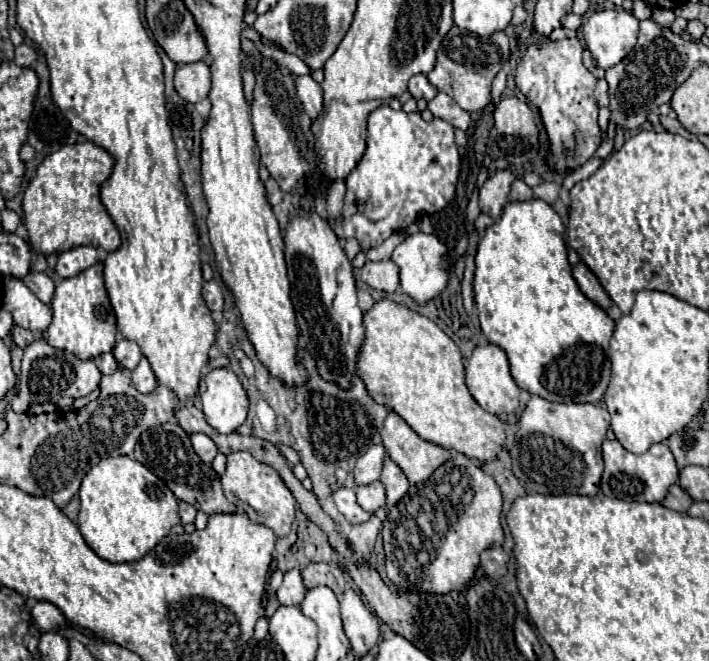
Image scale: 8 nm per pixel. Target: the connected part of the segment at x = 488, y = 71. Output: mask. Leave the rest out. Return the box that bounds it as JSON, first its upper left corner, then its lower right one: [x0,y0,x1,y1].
[426,26,510,114]

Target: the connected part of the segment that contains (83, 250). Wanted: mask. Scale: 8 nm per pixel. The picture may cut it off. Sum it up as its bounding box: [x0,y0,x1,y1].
[54,246,98,278]

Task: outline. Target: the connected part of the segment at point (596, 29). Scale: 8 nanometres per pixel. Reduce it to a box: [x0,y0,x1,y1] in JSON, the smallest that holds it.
[584,10,640,68]

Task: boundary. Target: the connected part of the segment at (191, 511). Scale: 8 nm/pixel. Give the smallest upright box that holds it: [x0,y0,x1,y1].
[178,502,198,524]

